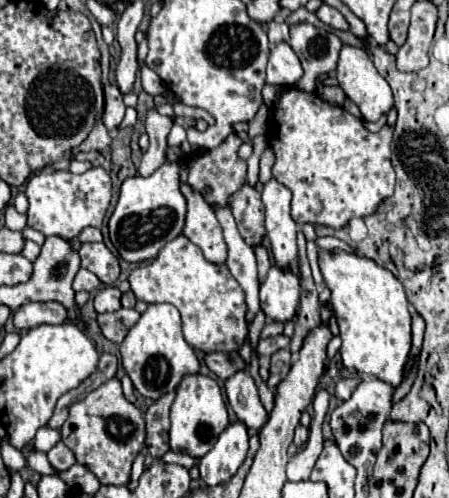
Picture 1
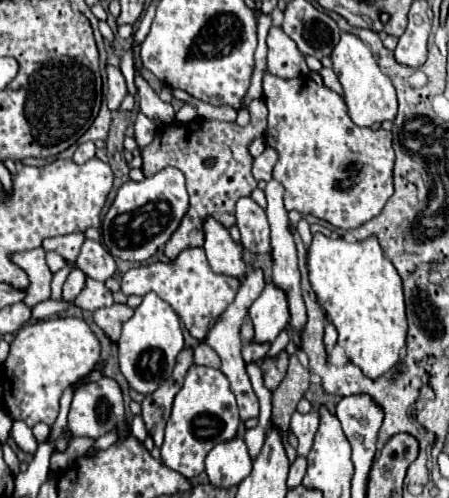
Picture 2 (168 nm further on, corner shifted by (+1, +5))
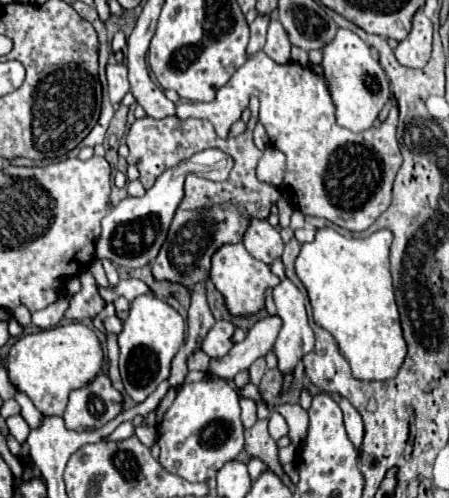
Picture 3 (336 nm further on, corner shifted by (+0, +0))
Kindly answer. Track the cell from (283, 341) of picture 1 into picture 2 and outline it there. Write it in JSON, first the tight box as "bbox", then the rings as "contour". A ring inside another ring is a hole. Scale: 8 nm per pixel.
{"bbox":[243,343,271,363],"contour":[[[247,343],[247,345],[243,345],[243,359],[245,359],[245,363],[263,359],[267,355],[269,347],[271,347],[271,343]]]}

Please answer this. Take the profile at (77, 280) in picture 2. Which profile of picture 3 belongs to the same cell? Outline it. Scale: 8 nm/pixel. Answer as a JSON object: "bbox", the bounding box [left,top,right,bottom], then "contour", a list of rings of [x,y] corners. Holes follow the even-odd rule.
{"bbox":[32,294,70,328],"contour":[[[66,294],[64,298],[60,298],[56,304],[50,304],[48,308],[44,310],[38,310],[32,314],[32,326],[36,328],[54,328],[60,324],[60,320],[64,318],[64,312],[68,308],[68,302],[70,302],[70,294]]]}

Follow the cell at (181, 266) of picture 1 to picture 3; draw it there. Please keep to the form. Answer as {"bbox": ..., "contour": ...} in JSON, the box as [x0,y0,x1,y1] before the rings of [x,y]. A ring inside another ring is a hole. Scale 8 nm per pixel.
{"bbox":[114,278,150,302],"contour":[[[126,278],[126,280],[120,280],[120,284],[114,288],[114,292],[116,292],[118,296],[128,298],[128,300],[132,302],[136,296],[140,296],[140,294],[148,294],[148,292],[150,292],[150,288],[148,288],[142,280]]]}

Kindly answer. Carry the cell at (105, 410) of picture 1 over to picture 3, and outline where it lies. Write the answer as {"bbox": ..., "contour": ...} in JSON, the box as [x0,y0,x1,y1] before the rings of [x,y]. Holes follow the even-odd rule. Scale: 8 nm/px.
{"bbox":[64,374,124,430],"contour":[[[98,374],[84,388],[72,390],[64,410],[68,430],[94,430],[110,422],[122,412],[124,394],[116,390],[106,374]]]}

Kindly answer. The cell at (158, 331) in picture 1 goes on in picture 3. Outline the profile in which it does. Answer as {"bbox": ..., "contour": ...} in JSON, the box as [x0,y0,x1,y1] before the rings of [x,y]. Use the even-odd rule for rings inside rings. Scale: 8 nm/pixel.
{"bbox":[118,294,186,402],"contour":[[[142,294],[130,304],[130,314],[122,324],[122,332],[118,334],[118,348],[124,392],[134,402],[144,402],[156,390],[156,386],[170,376],[170,362],[184,344],[184,334],[186,322],[182,316],[154,294]]]}

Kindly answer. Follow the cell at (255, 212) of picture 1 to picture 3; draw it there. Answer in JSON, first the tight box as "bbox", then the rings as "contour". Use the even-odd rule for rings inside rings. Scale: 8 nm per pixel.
{"bbox":[244,220,284,264],"contour":[[[252,220],[248,232],[244,234],[244,246],[256,260],[262,260],[266,264],[272,264],[276,258],[280,258],[284,250],[280,232],[266,220]]]}

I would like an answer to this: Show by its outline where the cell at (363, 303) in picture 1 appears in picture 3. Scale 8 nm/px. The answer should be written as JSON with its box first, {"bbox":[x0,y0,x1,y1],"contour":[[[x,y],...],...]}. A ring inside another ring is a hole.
{"bbox":[296,224,406,380],"contour":[[[332,224],[326,228],[318,228],[314,240],[302,244],[296,258],[296,276],[308,292],[314,322],[334,336],[340,352],[352,368],[352,376],[358,380],[388,380],[396,376],[406,356],[406,342],[402,338],[398,306],[390,278],[390,244],[392,232],[388,228],[370,234],[366,234],[364,230],[363,235]]]}

